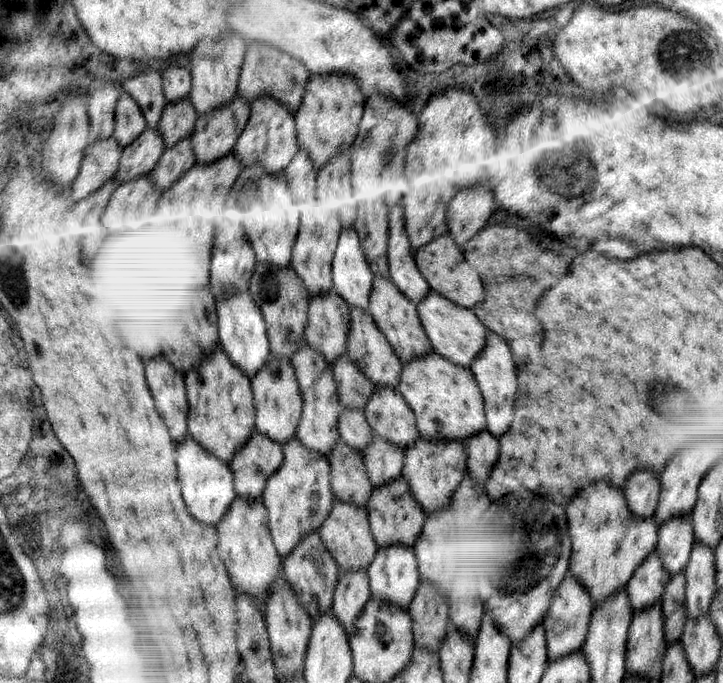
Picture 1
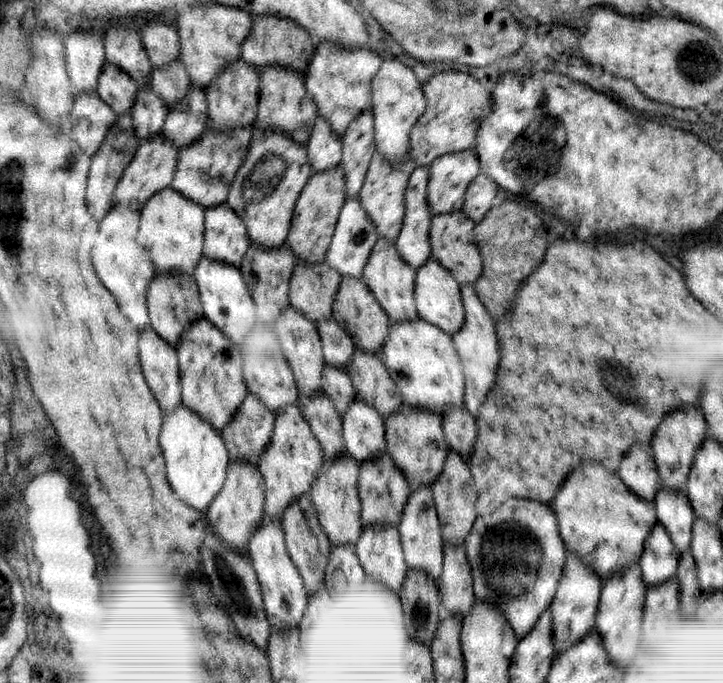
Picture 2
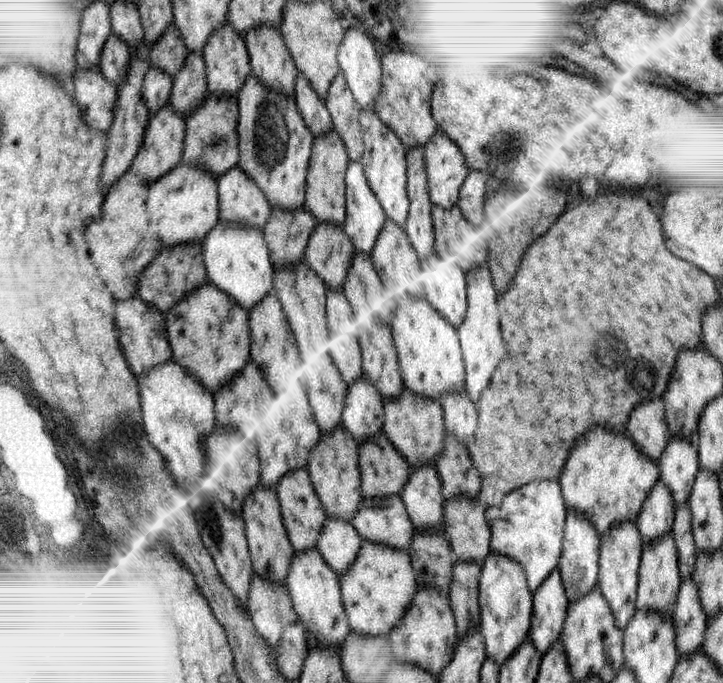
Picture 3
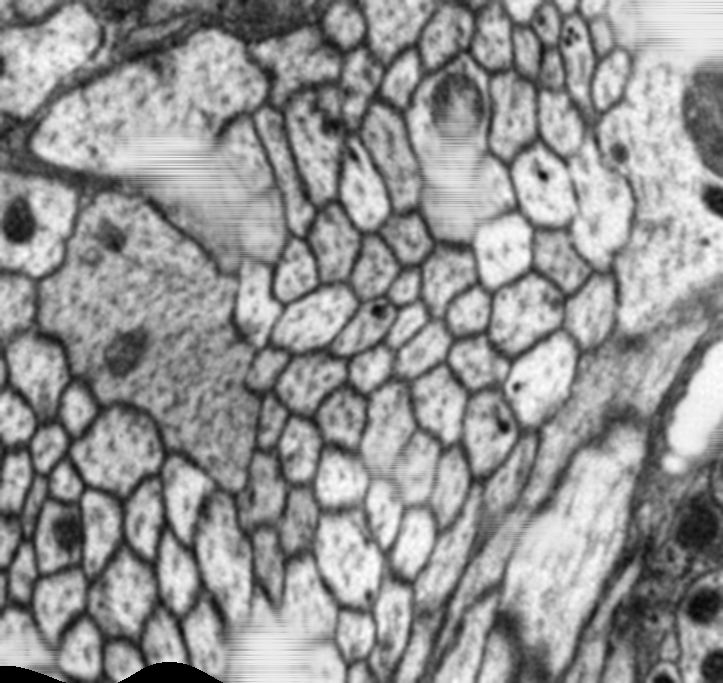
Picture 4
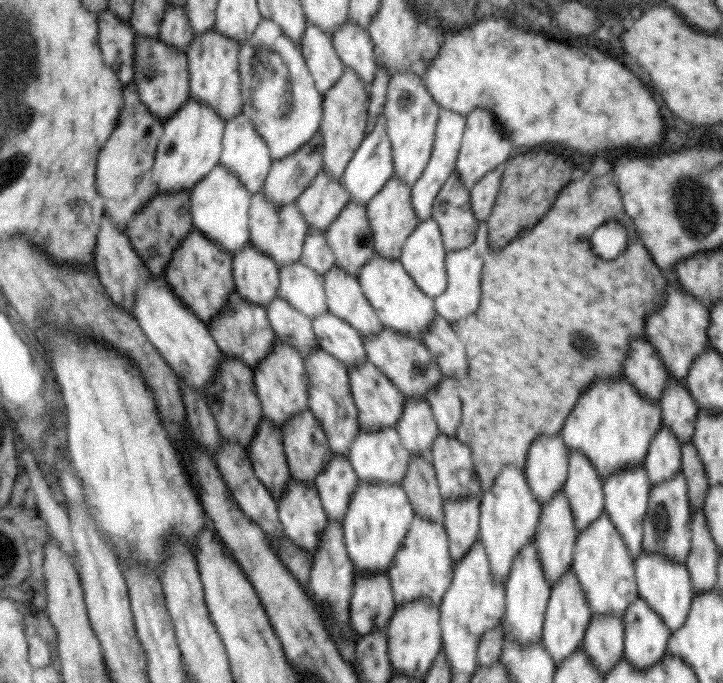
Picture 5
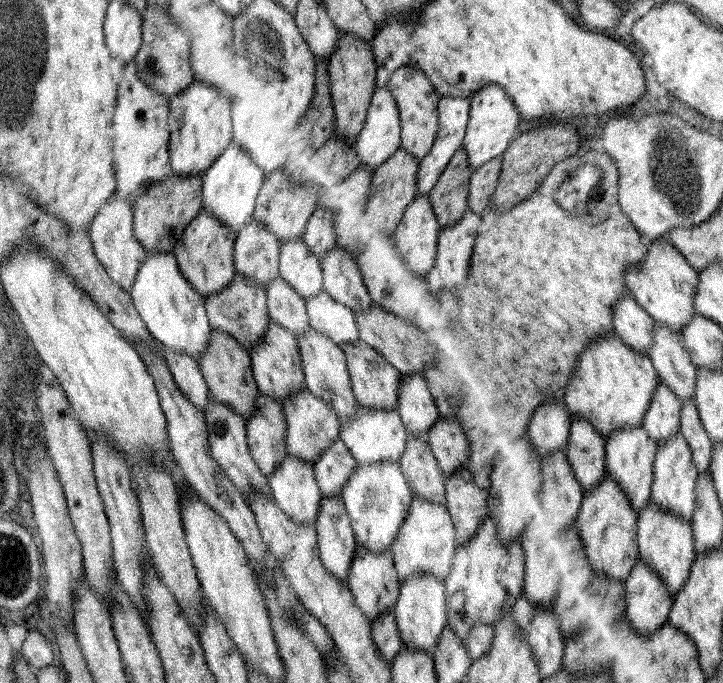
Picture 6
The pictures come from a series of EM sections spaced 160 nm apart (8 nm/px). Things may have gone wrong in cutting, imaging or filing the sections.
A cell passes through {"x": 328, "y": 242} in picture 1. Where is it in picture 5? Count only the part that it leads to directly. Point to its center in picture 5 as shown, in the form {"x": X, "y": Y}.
{"x": 346, "y": 122}

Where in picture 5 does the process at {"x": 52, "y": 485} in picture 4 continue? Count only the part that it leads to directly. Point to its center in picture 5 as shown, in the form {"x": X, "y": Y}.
{"x": 664, "y": 459}

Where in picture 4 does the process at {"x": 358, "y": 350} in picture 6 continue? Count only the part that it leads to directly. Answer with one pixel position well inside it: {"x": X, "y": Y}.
{"x": 339, "y": 418}

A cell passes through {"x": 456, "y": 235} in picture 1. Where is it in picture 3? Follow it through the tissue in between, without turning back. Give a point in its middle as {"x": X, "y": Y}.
{"x": 473, "y": 195}

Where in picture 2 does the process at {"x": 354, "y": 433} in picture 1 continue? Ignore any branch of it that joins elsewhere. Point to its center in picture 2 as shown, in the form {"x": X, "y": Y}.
{"x": 337, "y": 382}

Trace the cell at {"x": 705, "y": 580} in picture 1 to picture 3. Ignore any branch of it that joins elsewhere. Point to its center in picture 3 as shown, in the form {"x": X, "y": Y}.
{"x": 706, "y": 504}

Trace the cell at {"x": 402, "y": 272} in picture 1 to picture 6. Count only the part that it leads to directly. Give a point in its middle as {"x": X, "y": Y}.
{"x": 454, "y": 114}

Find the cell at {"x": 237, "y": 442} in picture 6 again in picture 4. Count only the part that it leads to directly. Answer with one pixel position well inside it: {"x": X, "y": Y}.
{"x": 434, "y": 586}

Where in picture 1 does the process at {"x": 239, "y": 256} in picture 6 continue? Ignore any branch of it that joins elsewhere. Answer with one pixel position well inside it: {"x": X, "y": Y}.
{"x": 279, "y": 402}

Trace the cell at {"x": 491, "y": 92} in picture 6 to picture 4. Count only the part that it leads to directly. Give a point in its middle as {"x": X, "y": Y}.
{"x": 239, "y": 146}

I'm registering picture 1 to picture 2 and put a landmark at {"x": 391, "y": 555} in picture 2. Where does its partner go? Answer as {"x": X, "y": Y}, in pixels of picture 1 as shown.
{"x": 402, "y": 542}

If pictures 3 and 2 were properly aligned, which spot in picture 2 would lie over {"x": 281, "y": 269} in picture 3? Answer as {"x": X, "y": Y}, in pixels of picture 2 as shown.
{"x": 261, "y": 282}

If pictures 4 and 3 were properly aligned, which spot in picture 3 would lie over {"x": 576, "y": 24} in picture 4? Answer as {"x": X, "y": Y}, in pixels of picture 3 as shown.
{"x": 139, "y": 17}

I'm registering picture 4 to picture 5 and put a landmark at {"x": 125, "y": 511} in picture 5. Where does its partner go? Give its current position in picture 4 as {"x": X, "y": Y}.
{"x": 595, "y": 508}

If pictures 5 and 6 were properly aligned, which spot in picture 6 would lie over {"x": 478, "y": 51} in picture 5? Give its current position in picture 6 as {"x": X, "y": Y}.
{"x": 474, "y": 45}

